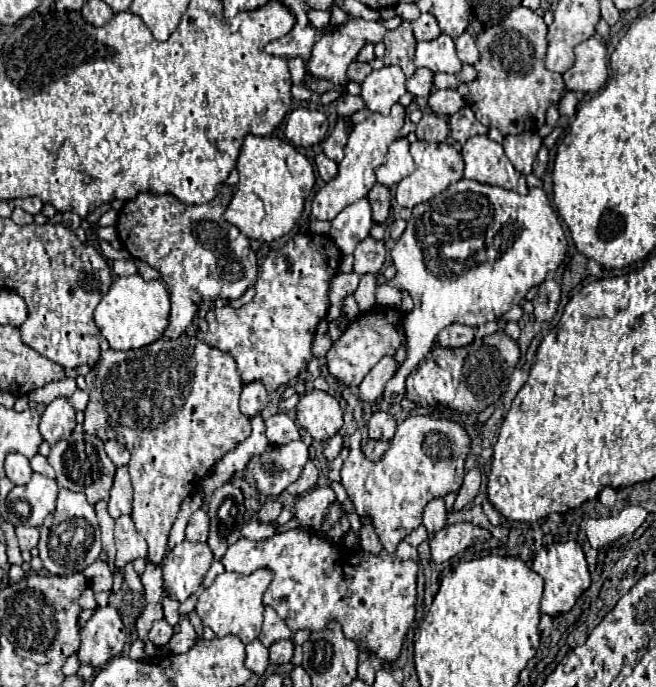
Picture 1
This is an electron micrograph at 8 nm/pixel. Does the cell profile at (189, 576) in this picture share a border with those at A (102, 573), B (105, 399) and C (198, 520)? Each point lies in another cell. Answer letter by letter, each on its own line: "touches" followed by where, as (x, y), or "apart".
A: apart
B: touches (165, 556)
C: touches (196, 541)

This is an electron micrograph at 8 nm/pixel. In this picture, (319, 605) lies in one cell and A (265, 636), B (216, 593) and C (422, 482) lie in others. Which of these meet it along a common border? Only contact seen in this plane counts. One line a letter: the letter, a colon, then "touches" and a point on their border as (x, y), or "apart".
A: touches (279, 617)
B: touches (252, 572)
C: touches (396, 548)

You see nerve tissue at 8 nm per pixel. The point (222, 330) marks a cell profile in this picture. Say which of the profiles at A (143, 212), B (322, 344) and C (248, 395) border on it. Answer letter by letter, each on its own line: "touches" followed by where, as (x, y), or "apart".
A: touches (257, 275)
B: touches (311, 345)
C: touches (262, 384)

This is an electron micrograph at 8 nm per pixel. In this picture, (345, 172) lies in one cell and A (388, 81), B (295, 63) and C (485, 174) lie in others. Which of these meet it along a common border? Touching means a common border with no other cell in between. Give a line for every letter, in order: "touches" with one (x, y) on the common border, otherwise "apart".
A: touches (386, 113)
B: apart
C: apart

